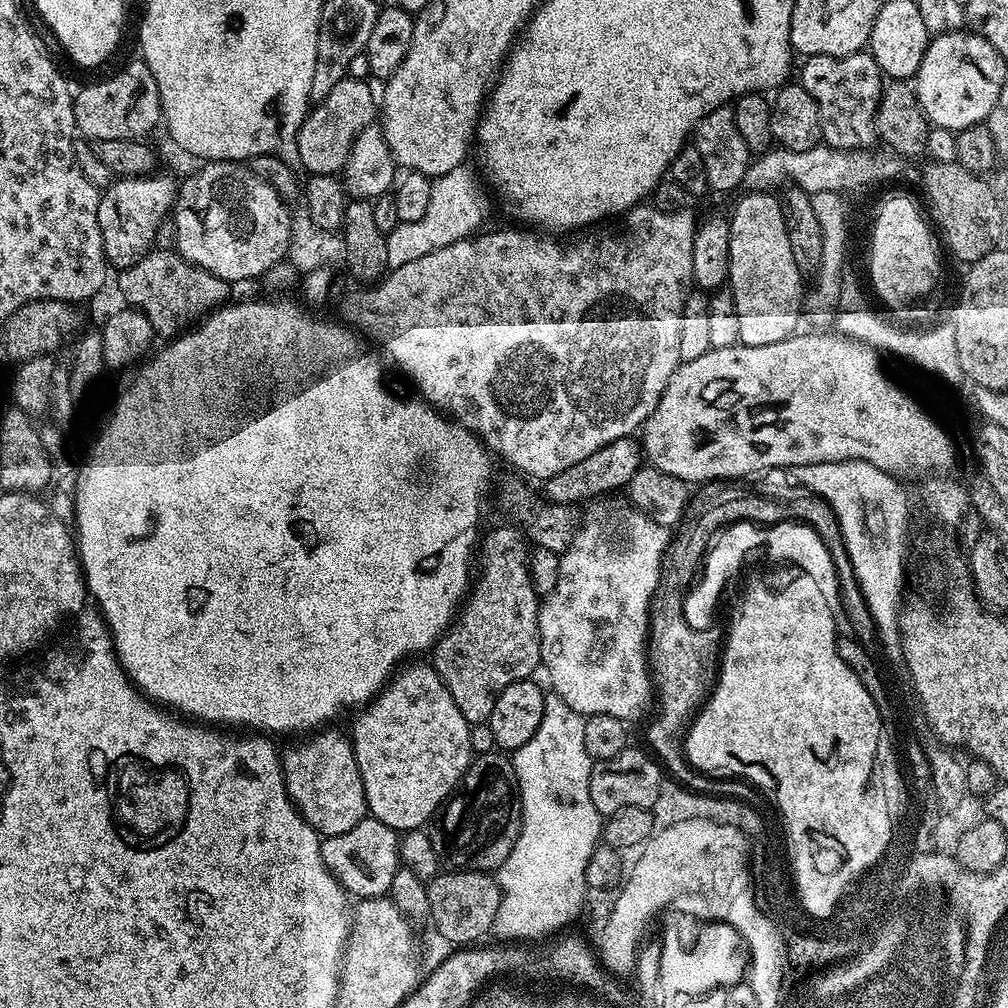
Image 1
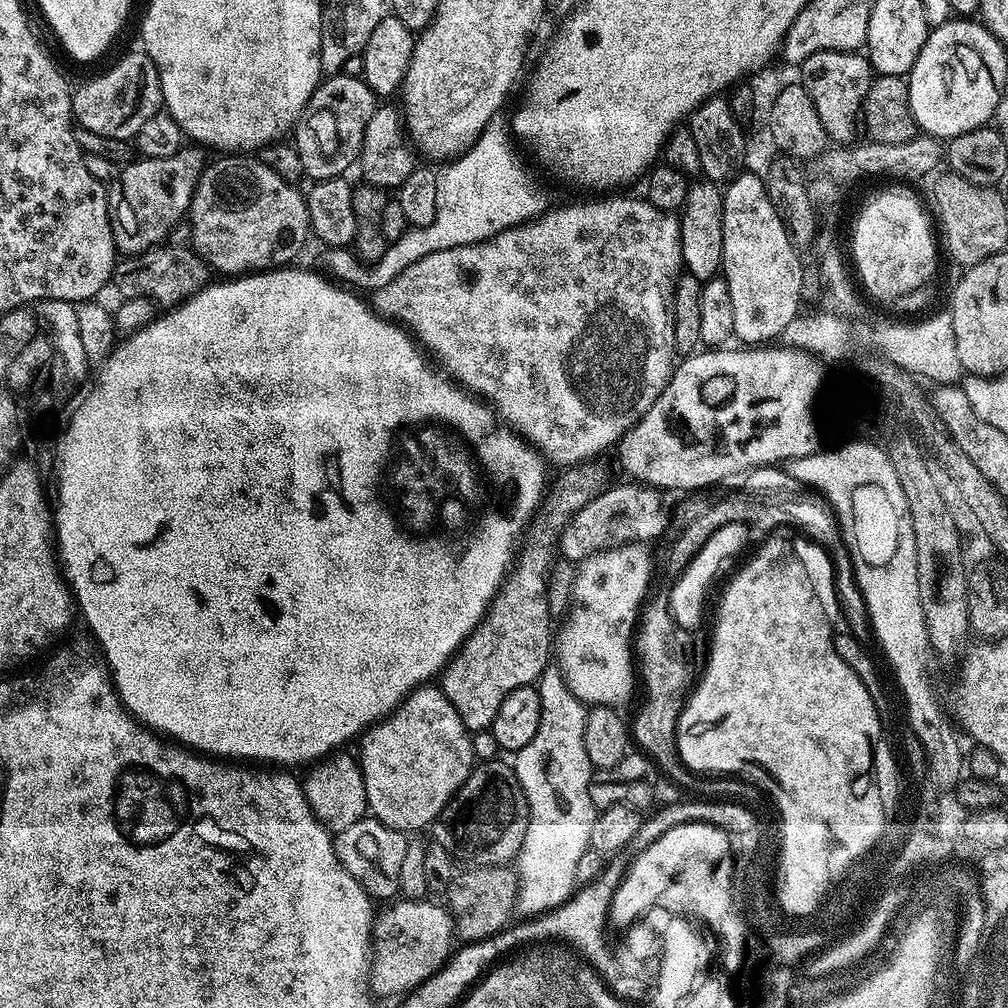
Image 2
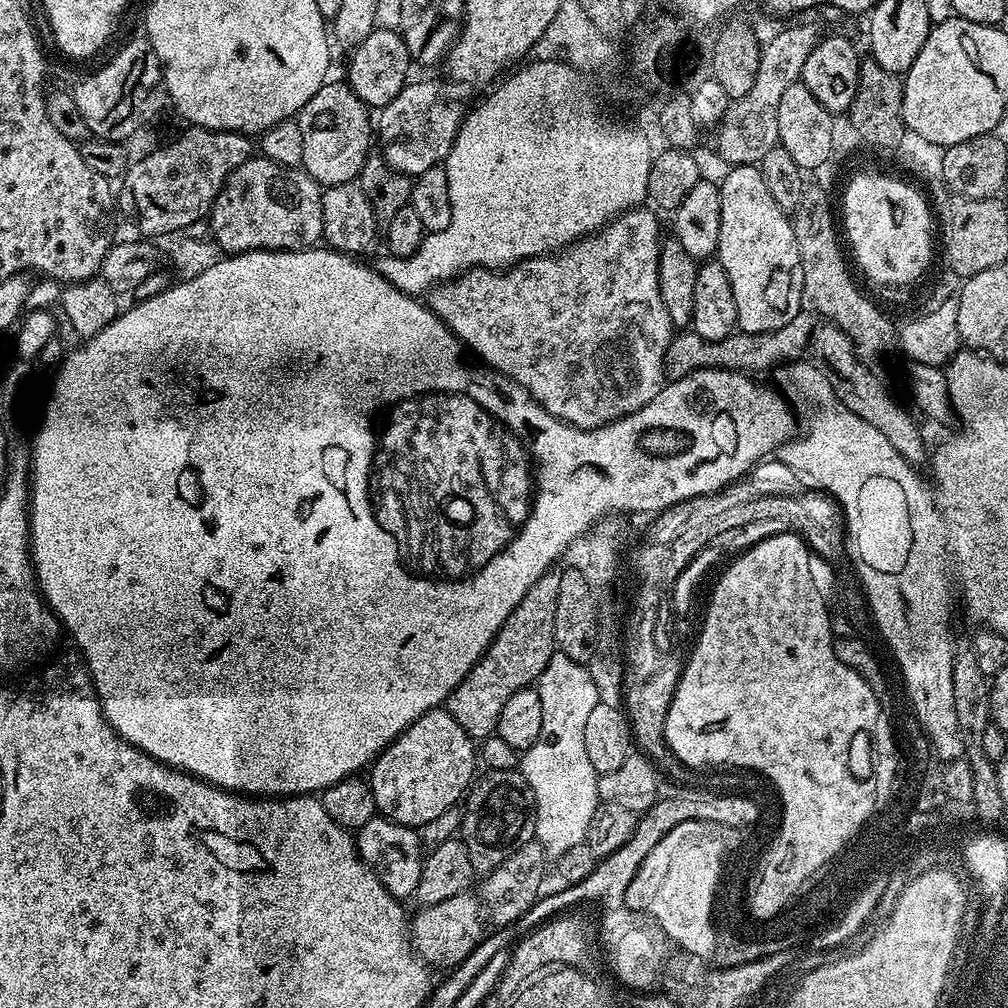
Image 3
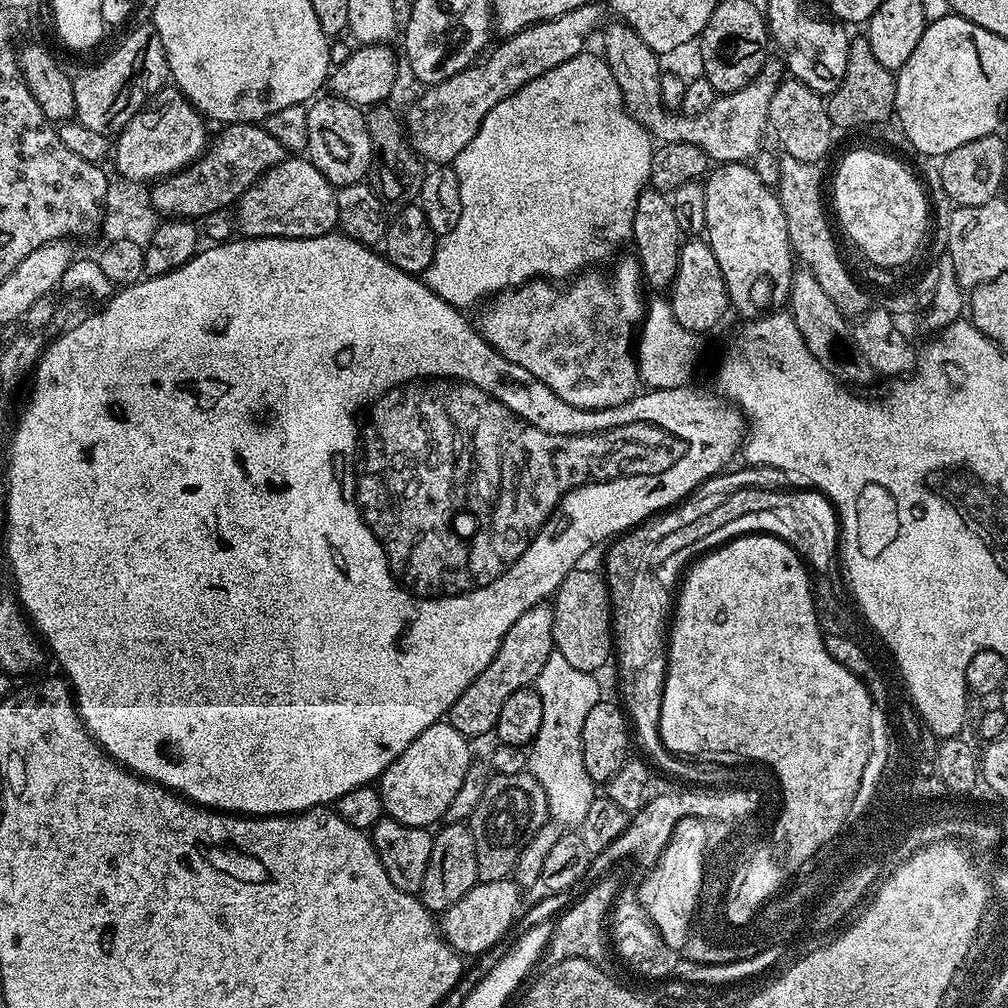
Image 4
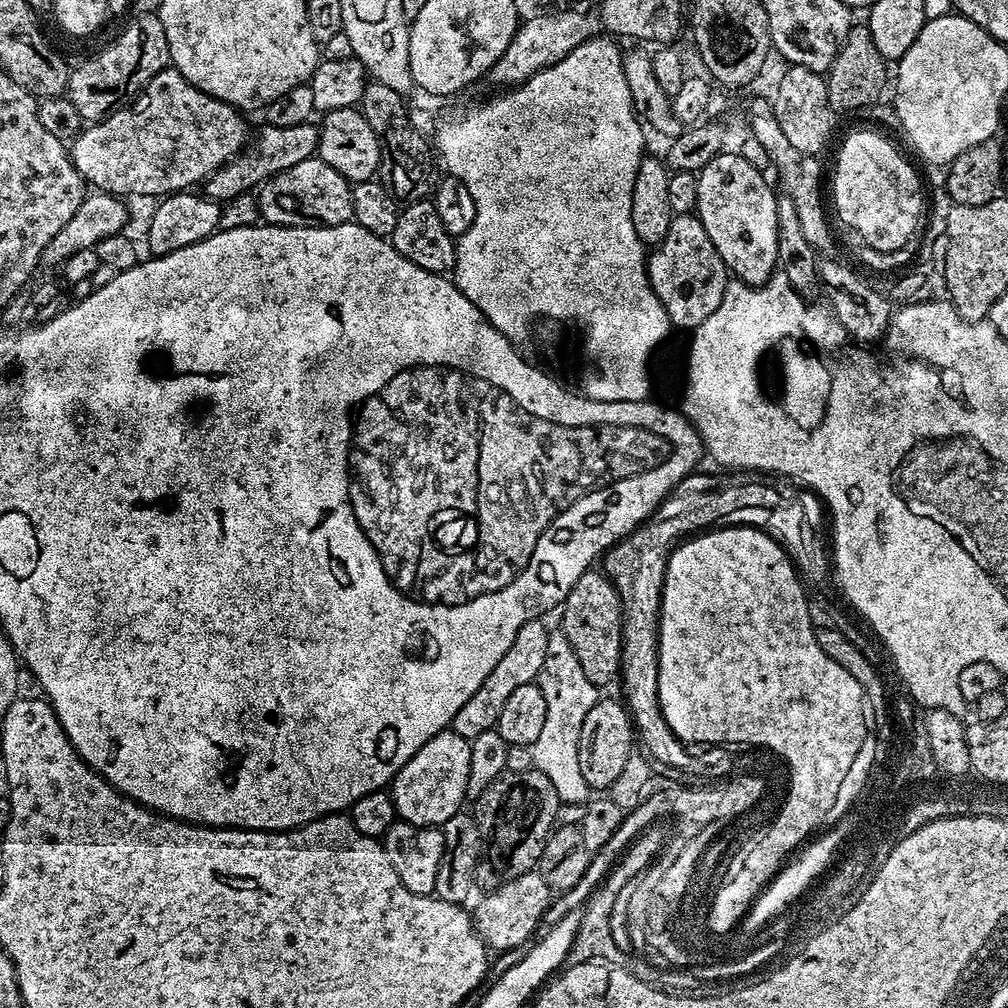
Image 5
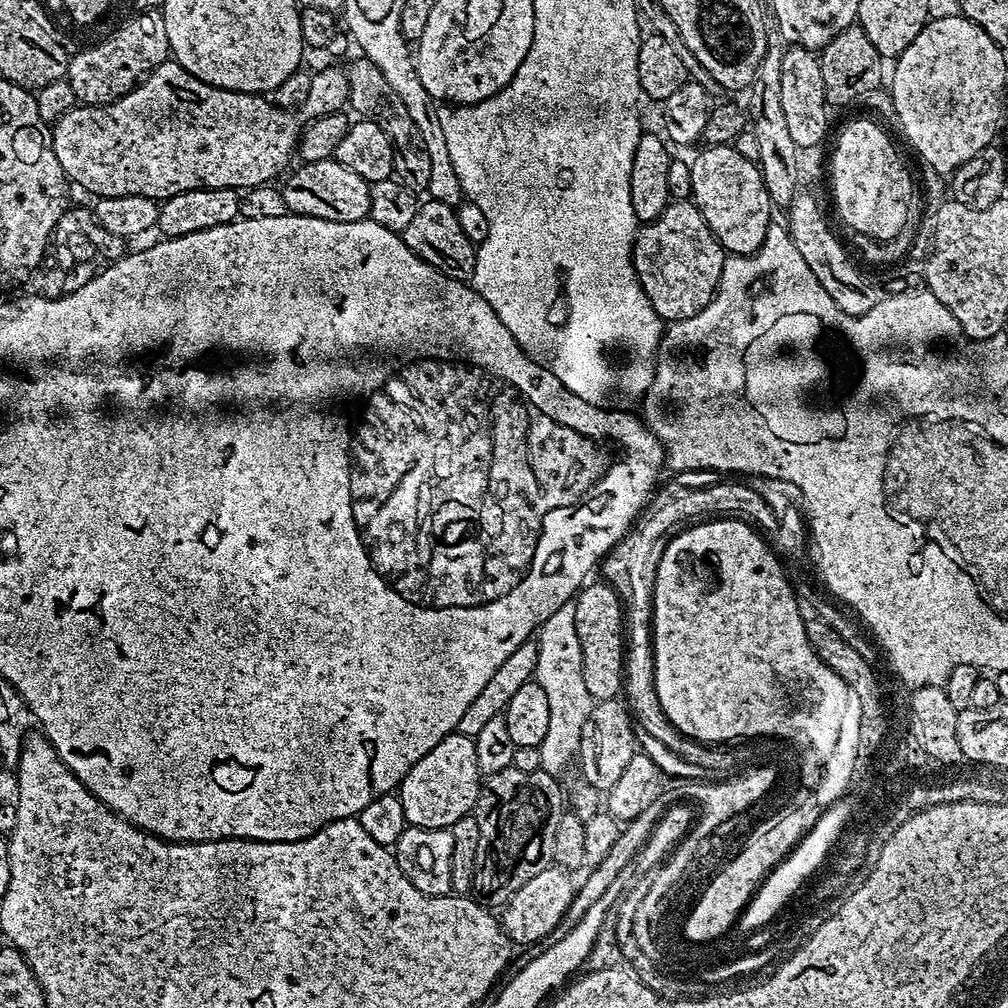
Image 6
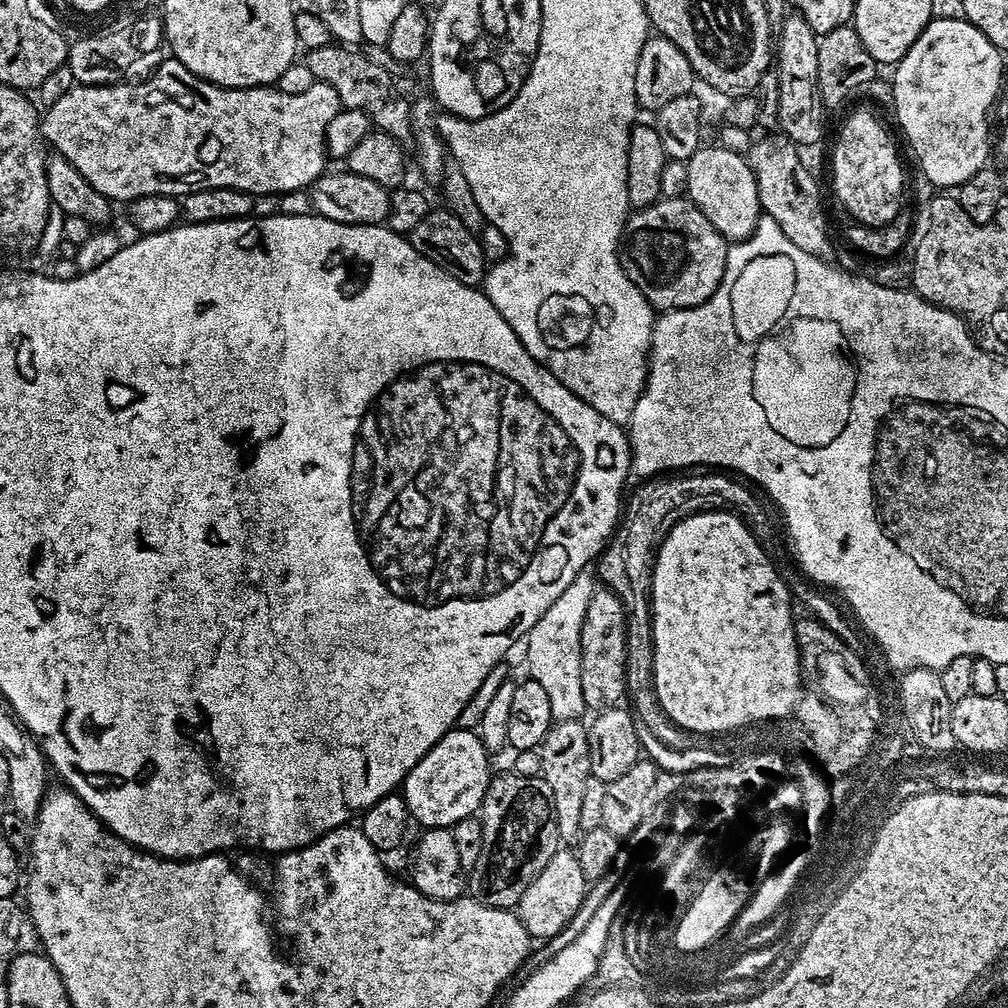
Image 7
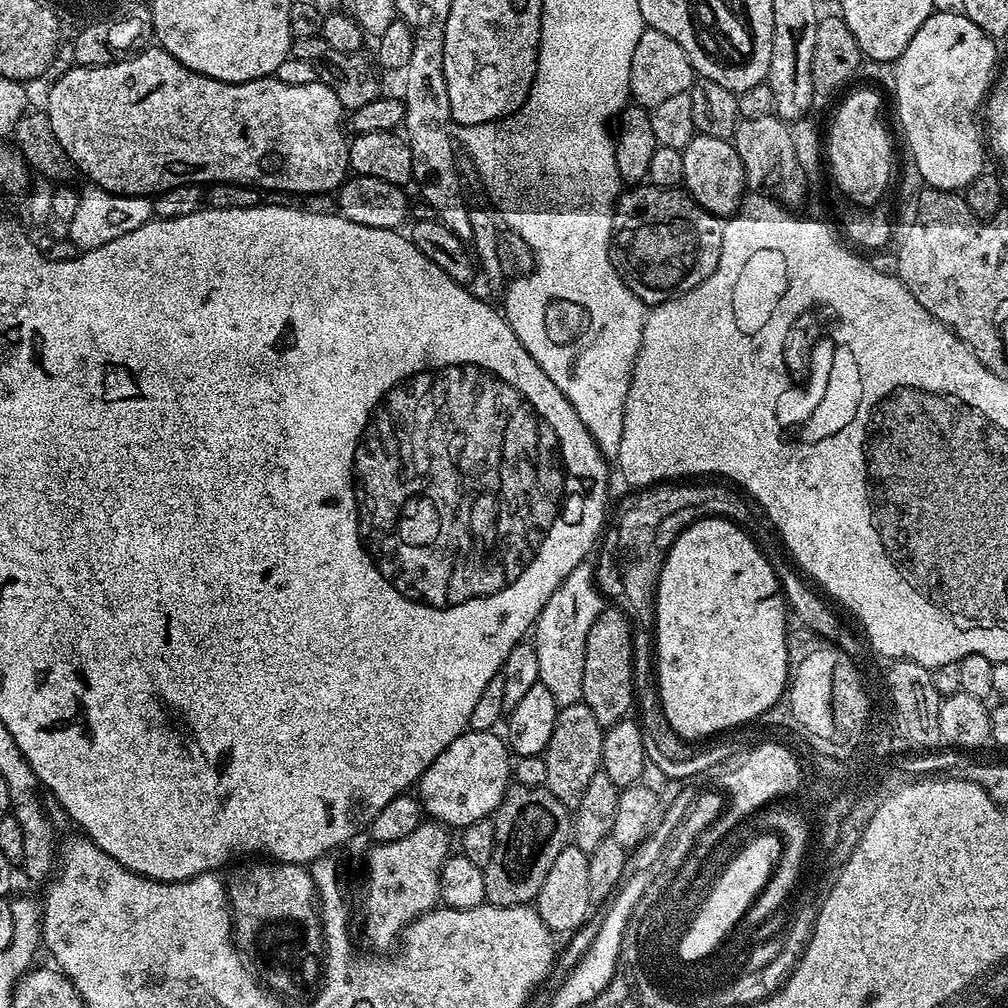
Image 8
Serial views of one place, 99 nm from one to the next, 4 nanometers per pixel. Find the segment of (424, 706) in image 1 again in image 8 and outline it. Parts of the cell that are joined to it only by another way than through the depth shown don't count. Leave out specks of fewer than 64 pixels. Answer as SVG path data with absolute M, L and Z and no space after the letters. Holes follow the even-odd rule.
M471 730L462 733L420 776L418 781L418 799L423 811L428 812L433 821L443 824L452 830L462 830L479 820L489 819L495 813L496 807L502 802L502 798L508 792L512 780L513 761L510 759L510 749L503 739L496 737L495 731L473 732Z

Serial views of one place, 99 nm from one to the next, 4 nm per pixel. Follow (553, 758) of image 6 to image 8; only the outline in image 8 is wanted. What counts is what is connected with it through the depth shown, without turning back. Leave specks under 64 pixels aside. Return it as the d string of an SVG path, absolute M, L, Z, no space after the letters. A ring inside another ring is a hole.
M588 562L578 565L560 583L558 590L550 594L534 625L540 683L550 690L550 694L554 694L554 702L560 708L581 703L584 699L582 670L586 662L586 634L590 634L590 626L606 607L605 597L596 587L596 576L590 565Z

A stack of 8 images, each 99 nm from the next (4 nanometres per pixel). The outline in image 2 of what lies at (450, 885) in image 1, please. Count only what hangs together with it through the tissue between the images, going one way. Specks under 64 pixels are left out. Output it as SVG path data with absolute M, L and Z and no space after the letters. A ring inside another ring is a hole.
M490 864L487 866L472 866L469 869L469 872L461 871L457 875L452 887L446 893L447 907L450 909L456 922L459 939L464 942L484 940L488 936L492 936L496 932L501 932L509 927L510 920L508 919L511 918L512 911L514 913L517 911L520 898L521 877L515 871L512 873L511 867L502 864Z

